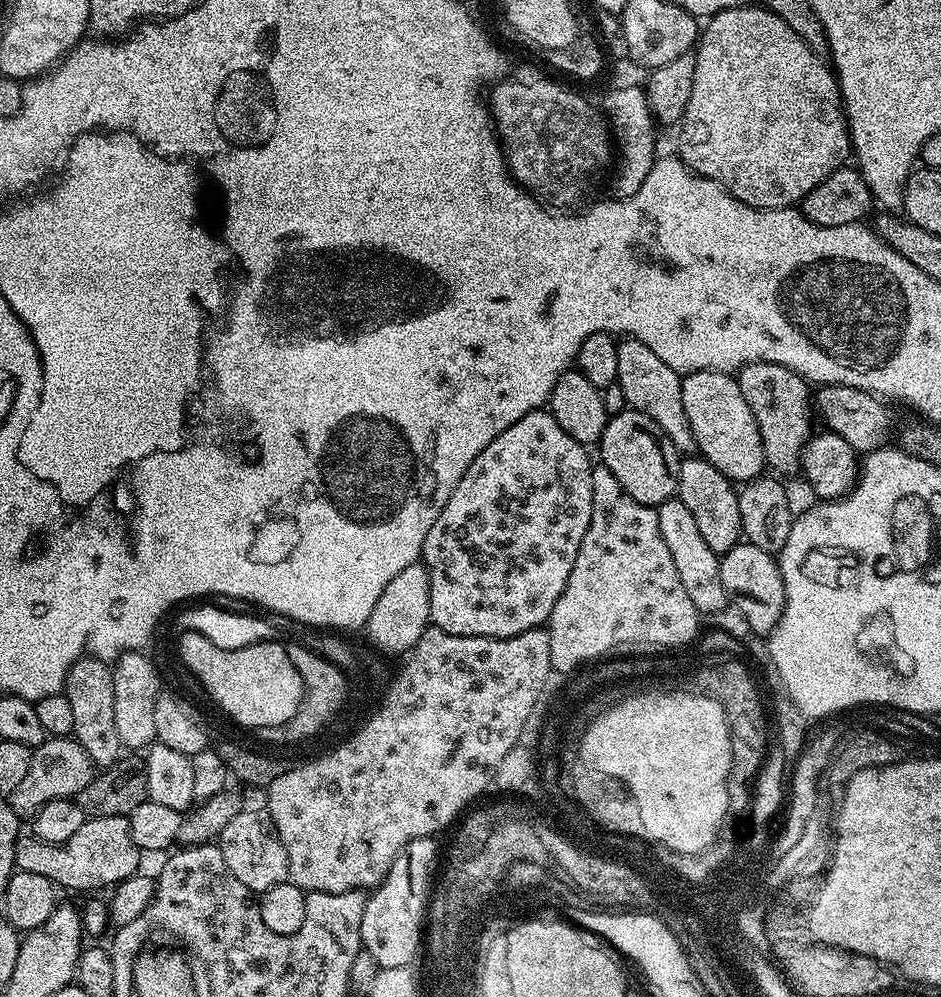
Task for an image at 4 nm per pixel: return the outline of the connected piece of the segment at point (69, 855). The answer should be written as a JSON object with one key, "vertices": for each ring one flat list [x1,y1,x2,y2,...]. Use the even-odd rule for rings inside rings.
{"vertices":[[127,816,85,819,84,825,61,844,42,842,37,836,24,834,17,839,14,850,14,865,19,871,42,874,42,878,56,885,57,889,69,888,72,892,111,889,141,871,140,859,142,853,134,838,130,838]]}

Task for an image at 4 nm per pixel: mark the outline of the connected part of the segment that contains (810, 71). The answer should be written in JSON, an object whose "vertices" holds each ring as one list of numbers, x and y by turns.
{"vertices":[[763,6,722,10,711,16,705,24,708,25,705,28,703,25,694,49,697,66,694,71,690,100,686,103,684,114,678,123,678,129,680,129,679,159,683,160,691,172,697,172,699,176,705,176,718,182,730,195,752,208,791,208,799,205,801,198,810,194,810,190,814,190,818,182,830,178,834,170,845,167,847,160,844,159,847,156,849,159,853,151,852,138,848,135,848,117,844,114,844,101,840,98,840,85,836,82,835,71,821,57,815,56,810,46,806,46,806,42,802,42,802,38,798,38,798,34,794,34,794,30,790,30,790,26,782,22,782,18,778,18]]}

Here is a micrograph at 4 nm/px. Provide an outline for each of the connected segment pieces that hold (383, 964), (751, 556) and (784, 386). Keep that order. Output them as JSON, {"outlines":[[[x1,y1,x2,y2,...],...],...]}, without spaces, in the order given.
{"outlines":[[[430,836,414,838,394,858,386,878,376,885,365,899,362,910,363,951,374,958,379,968,406,968,413,962,416,951,422,948,422,929,426,924,426,909,429,907,430,889,434,884,432,867,436,864,436,843]],[[741,542,720,556,720,569,722,586,726,586,731,603,734,608,736,604,741,618,748,623,747,631,767,637,778,626,786,602,786,590,777,557,766,550,758,550,758,546]],[[761,360,744,365,738,373,738,379,742,398,746,398,750,410,754,410,754,422,758,422,758,430,762,434,765,465,769,469,773,468,773,473,781,472,776,473,781,477,788,476,791,472,799,473,804,444,814,432,814,396,809,381,786,366]]]}

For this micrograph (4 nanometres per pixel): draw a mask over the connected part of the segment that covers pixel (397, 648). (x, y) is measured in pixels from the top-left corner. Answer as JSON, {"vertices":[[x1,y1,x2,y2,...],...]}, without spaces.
{"vertices":[[417,562,406,567,401,573,386,584,382,595,374,604,370,618,366,625,366,633,371,642,380,650,390,654,401,654,411,651,418,638,429,627,431,616,430,582,427,568,423,563]]}

